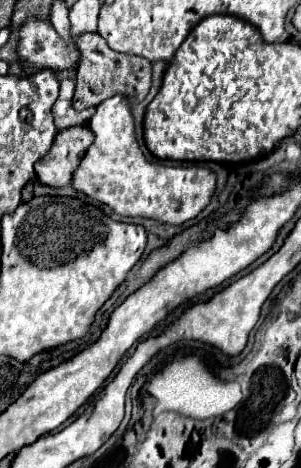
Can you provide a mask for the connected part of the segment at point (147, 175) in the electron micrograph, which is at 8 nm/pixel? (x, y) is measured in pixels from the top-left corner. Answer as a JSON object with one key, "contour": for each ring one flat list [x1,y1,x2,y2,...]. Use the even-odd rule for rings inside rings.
{"contour":[[117,94,113,98,107,98,99,106,95,106,95,114,89,118,87,128,95,134,95,140,89,146,89,150,85,152,85,156,81,158,81,164,77,166,77,170,73,174,71,186,77,192,109,206,113,212,117,212,121,216,141,216,141,218,151,218,151,220,157,220,163,224,183,224,183,222,195,218,209,204,209,200,215,192,215,174,205,167,163,166,163,164,149,162,137,146,131,104,123,96]]}

